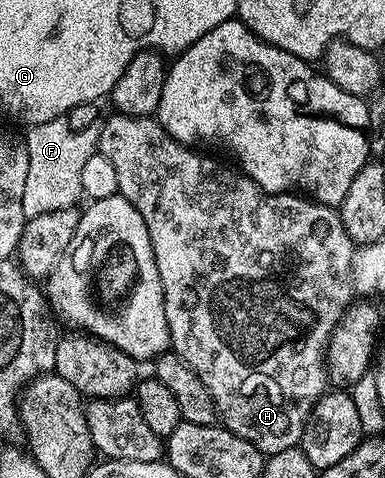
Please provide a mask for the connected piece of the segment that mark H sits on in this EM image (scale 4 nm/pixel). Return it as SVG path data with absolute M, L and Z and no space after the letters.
M110 114L105 120L106 117L100 124L97 155L112 162L116 169L119 193L125 200L132 202L136 210L140 210L140 218L144 218L144 226L148 226L148 238L152 254L156 258L156 270L160 274L160 286L164 294L164 314L168 318L172 351L198 375L200 382L204 382L208 394L212 394L216 402L221 423L232 434L252 442L252 446L259 448L267 457L280 454L280 450L295 447L302 439L302 431L306 428L310 411L322 397L322 393L327 391L326 347L330 344L330 335L334 328L342 321L342 315L352 303L350 267L356 246L352 238L348 238L348 230L344 230L339 209L330 208L301 194L266 192L237 167L229 168L228 165L217 164L206 156L198 157L193 147L172 138L172 134L168 134L168 130L164 130L164 126L154 116Z

